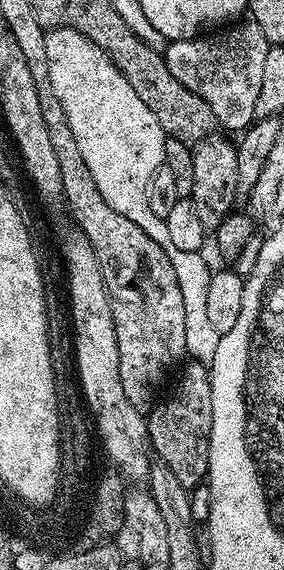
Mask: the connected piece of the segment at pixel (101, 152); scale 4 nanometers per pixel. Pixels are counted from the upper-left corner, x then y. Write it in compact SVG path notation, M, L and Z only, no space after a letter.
M56 28L47 31L45 41L45 57L49 57L49 81L53 85L53 93L57 93L57 101L61 101L61 109L65 109L65 117L69 121L69 129L73 129L73 141L77 141L77 150L89 168L93 181L101 197L105 197L105 205L116 213L121 213L129 221L137 225L165 253L169 265L173 265L173 273L177 273L177 285L181 285L181 301L185 304L185 349L187 355L196 363L210 365L213 353L217 353L219 334L209 322L205 300L209 294L209 281L213 274L210 267L202 258L200 252L185 253L185 249L177 249L169 234L169 225L165 219L157 217L153 209L149 209L149 185L159 167L164 166L165 141L169 138L161 129L157 117L149 113L149 105L137 97L133 85L125 81L125 77L113 65L113 61L89 37L71 28Z

